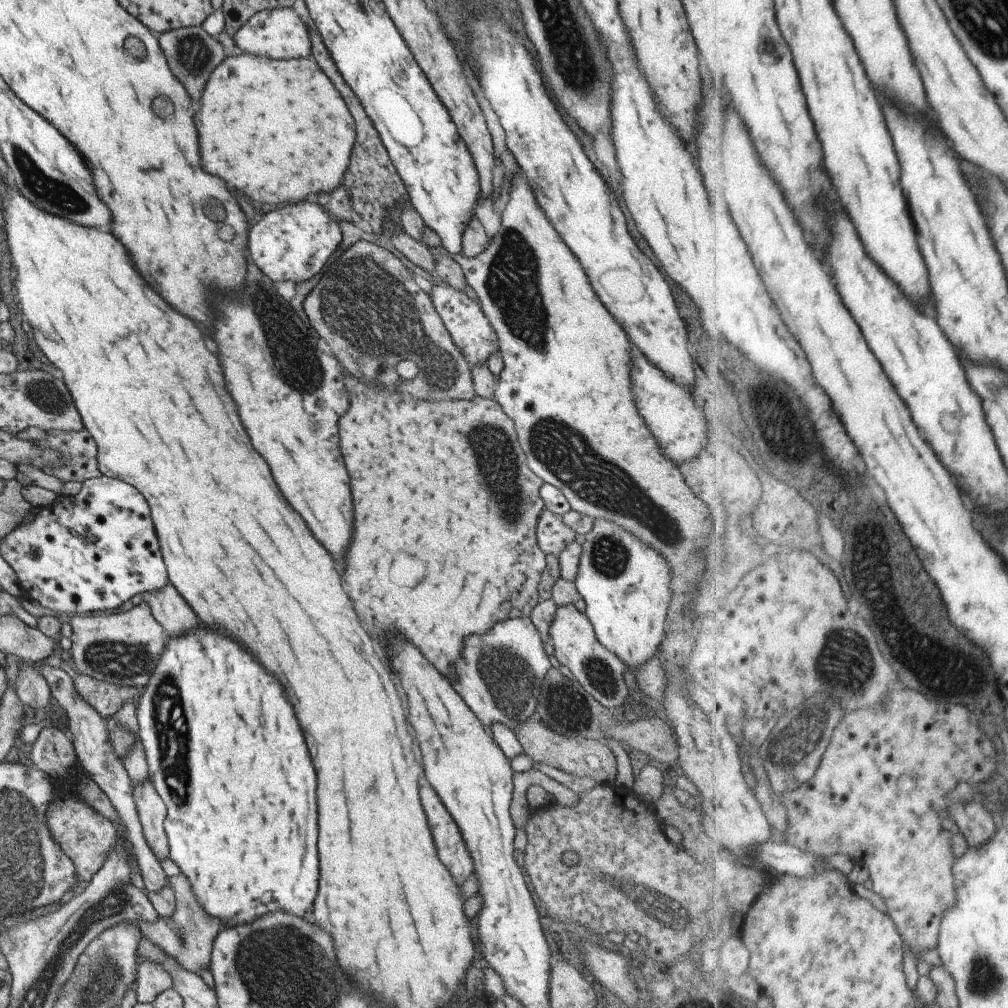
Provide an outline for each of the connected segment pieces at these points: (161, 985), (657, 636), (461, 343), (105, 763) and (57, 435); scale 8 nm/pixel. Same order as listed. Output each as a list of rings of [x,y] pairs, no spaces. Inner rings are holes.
[[[140,961],[136,970],[137,1002],[153,1004],[159,994],[173,988],[173,980],[162,965]]]
[[[593,520],[592,530],[585,534],[580,566],[574,582],[586,602],[586,616],[592,623],[596,638],[622,660],[633,672],[659,652],[665,637],[667,612],[671,601],[670,572],[663,555],[642,544],[632,533],[607,520]]]
[[[442,284],[434,286],[431,299],[454,344],[470,364],[486,363],[490,354],[498,352],[496,333],[484,316],[478,300],[471,300],[465,292]]]
[[[44,661],[38,662],[41,664],[42,676],[47,680],[48,686],[51,688],[51,695],[56,698],[56,702],[64,708],[67,717],[67,728],[69,729],[70,740],[75,748],[75,755],[83,769],[83,774],[91,778],[102,789],[102,792],[108,796],[112,806],[118,812],[124,826],[127,828],[129,840],[133,845],[135,856],[137,857],[137,866],[140,869],[147,893],[157,893],[163,890],[168,884],[168,877],[160,867],[157,856],[149,847],[143,833],[137,808],[133,799],[133,784],[127,773],[126,767],[115,755],[111,740],[109,737],[107,720],[93,706],[86,702],[77,693],[73,676],[65,666],[53,667],[45,664]]]
[[[85,428],[80,432],[46,431],[46,437],[34,439],[33,444],[59,453],[61,463],[46,463],[41,470],[63,483],[70,480],[83,483],[102,475],[97,461],[96,441]]]

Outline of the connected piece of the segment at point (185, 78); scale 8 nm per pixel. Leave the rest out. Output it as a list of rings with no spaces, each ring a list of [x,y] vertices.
[[[201,26],[172,29],[157,36],[172,74],[184,84],[190,98],[198,102],[211,72],[226,58],[222,44],[216,37],[206,33]]]

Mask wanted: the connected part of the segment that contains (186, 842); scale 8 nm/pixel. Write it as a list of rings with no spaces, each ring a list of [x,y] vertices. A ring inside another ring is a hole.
[[[196,630],[177,639],[169,639],[152,673],[152,678],[144,689],[144,694],[136,706],[139,737],[147,758],[149,779],[167,806],[163,825],[169,846],[168,857],[188,879],[197,903],[214,919],[226,922],[226,929],[252,924],[262,914],[276,912],[276,910],[304,918],[306,912],[312,908],[312,900],[318,890],[318,854],[316,854],[316,838],[318,838],[316,788],[318,786],[316,786],[314,766],[310,766],[310,754],[306,750],[300,724],[278,680],[272,678],[258,662],[254,662],[254,658],[246,650],[242,650],[236,642],[220,636],[218,632]]]

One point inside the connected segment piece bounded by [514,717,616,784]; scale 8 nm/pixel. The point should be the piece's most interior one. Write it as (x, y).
(592, 759)

